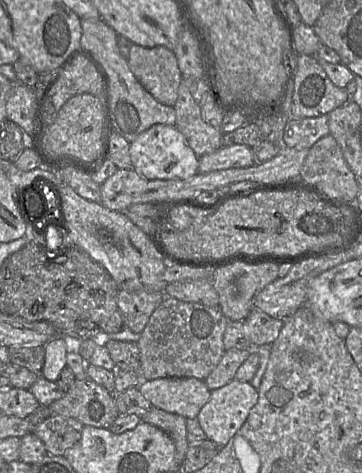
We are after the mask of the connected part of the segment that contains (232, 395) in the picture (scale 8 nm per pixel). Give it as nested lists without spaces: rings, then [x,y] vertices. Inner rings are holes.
[[[233,379],[227,385],[212,390],[209,401],[201,408],[197,420],[207,439],[225,446],[246,421],[250,410],[258,401],[258,390],[250,382]]]

